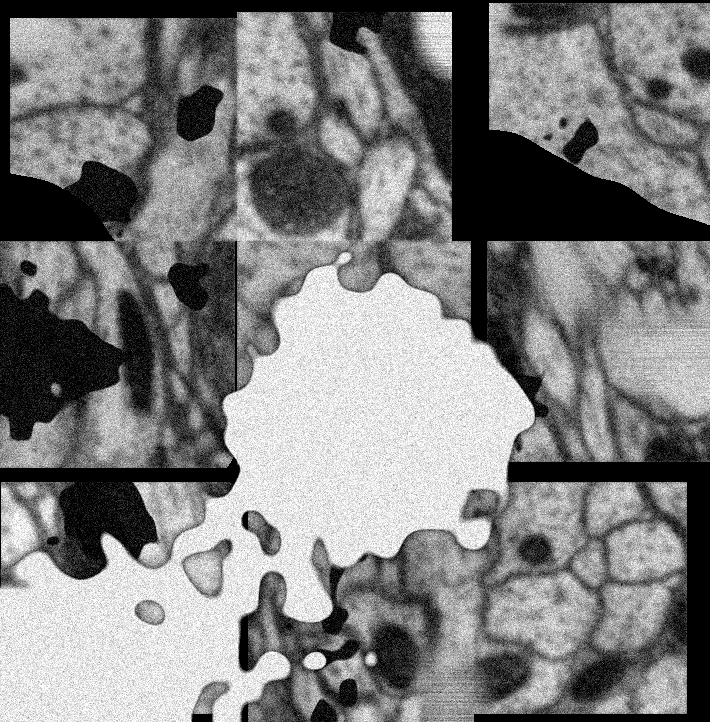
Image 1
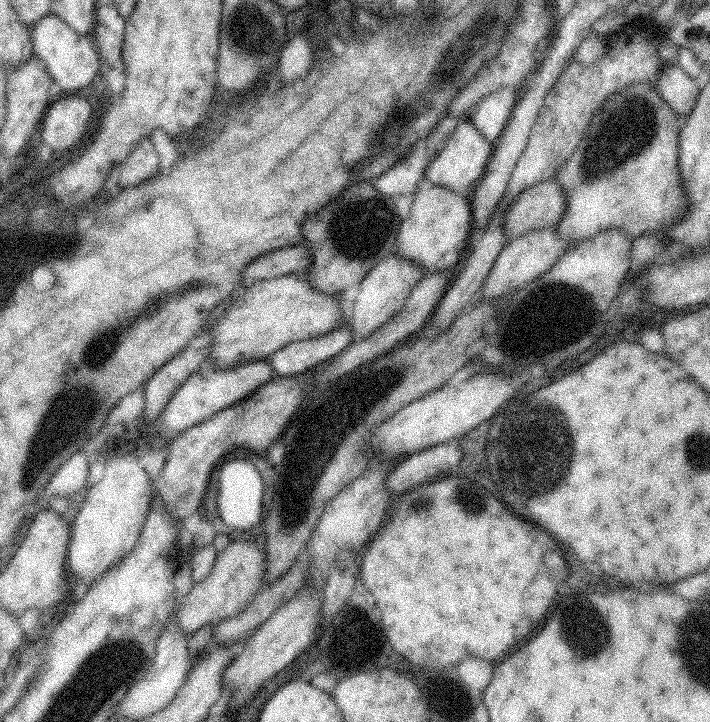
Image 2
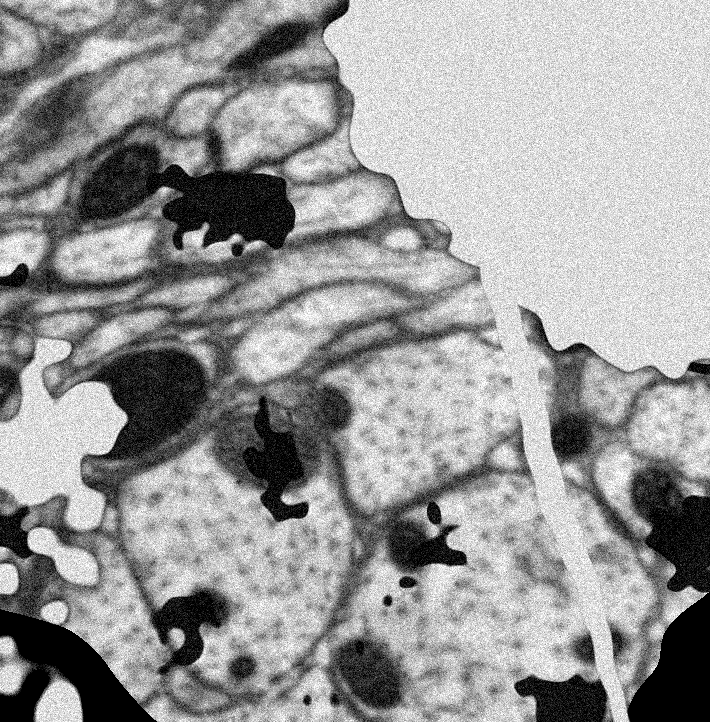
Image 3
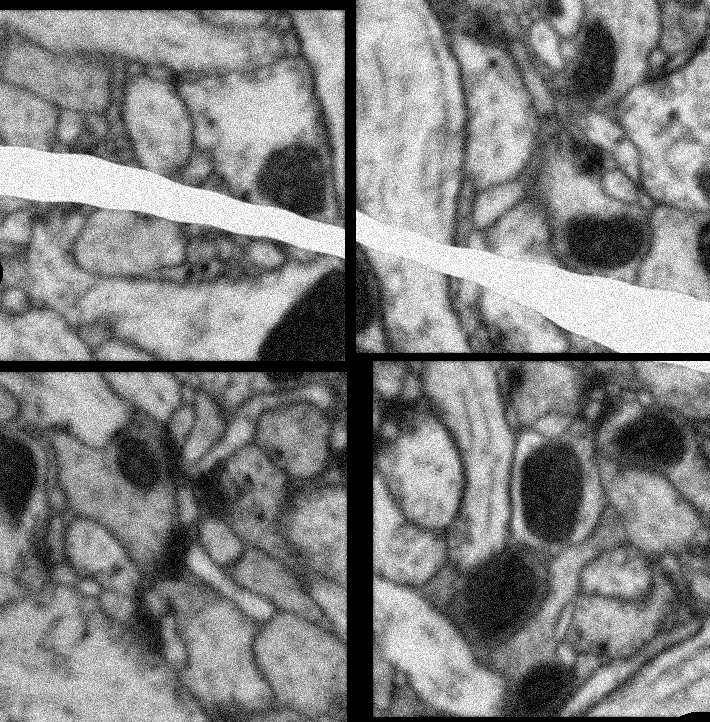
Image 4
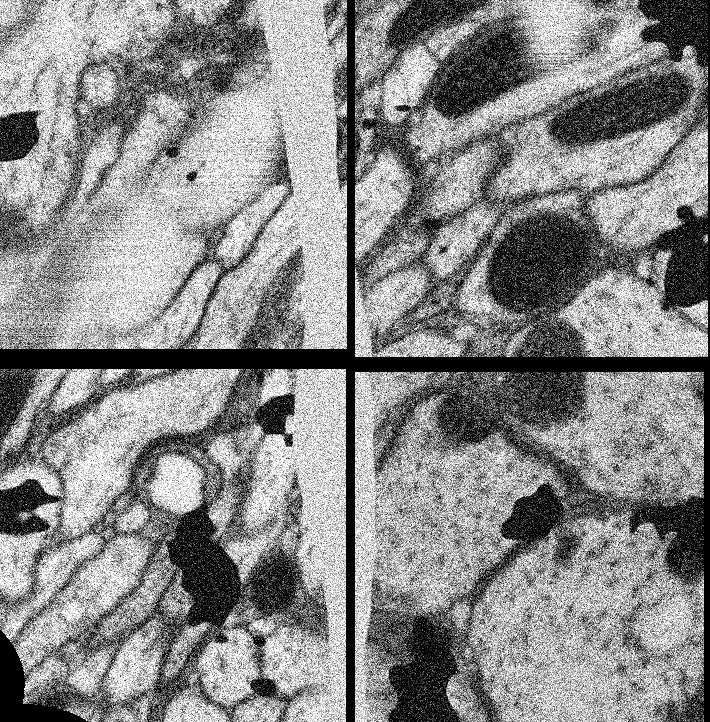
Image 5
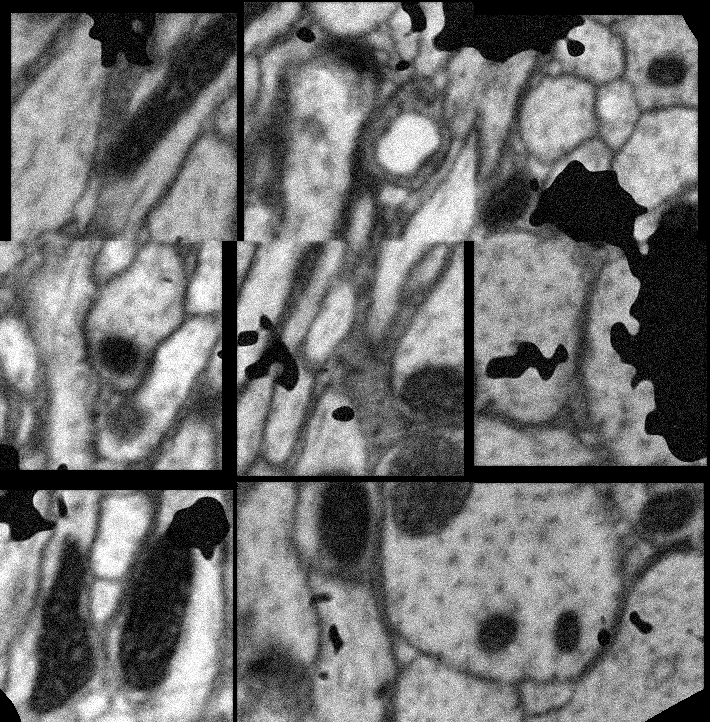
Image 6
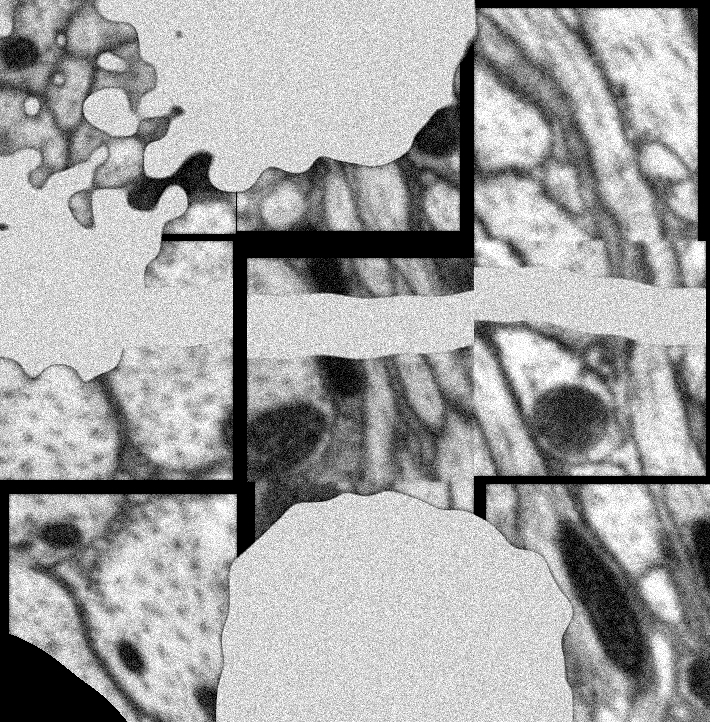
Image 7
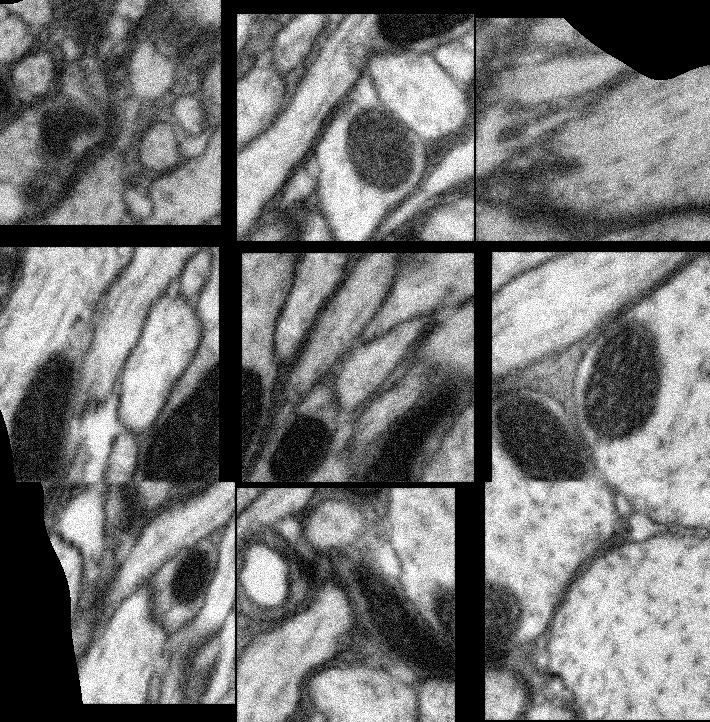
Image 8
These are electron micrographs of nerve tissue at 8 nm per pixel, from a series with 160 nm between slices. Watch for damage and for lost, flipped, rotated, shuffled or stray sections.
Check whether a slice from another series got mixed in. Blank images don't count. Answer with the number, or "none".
4

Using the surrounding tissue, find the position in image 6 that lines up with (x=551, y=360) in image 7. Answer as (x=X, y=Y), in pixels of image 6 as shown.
(x=144, y=370)

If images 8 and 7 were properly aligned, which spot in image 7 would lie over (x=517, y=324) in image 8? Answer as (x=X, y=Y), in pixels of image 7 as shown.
(x=393, y=449)

